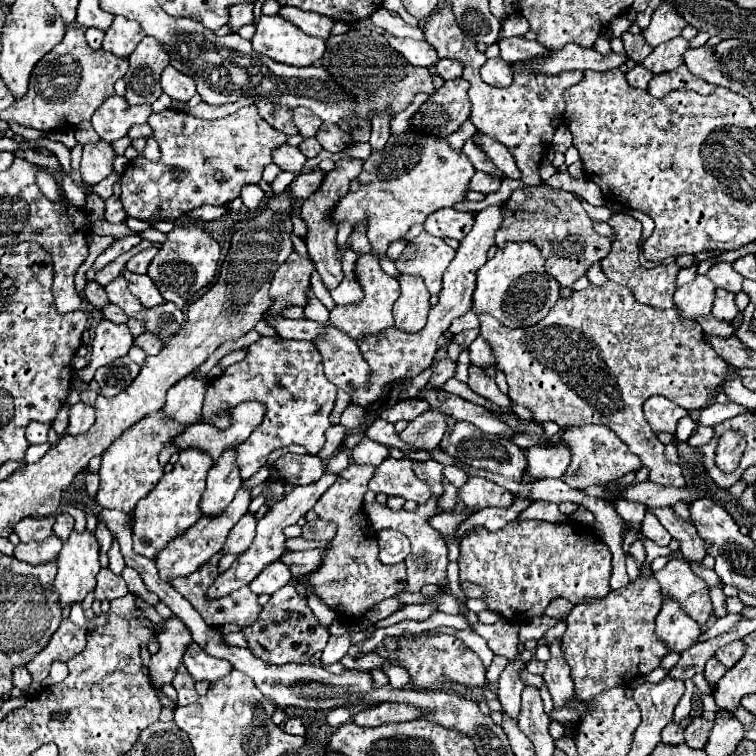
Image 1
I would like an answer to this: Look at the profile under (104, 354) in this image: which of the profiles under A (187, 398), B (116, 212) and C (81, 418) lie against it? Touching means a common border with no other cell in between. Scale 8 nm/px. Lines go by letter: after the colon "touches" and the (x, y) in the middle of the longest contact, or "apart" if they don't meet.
A: apart
B: apart
C: apart

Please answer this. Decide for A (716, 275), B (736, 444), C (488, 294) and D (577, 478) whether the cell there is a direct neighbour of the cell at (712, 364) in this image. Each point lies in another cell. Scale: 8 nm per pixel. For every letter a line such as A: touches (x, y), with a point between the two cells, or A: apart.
A: apart
B: apart
C: touches (518, 327)
D: touches (614, 433)

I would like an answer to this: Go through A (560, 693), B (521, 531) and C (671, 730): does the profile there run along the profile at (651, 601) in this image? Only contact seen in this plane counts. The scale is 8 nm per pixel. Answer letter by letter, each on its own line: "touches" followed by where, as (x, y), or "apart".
A: touches (568, 664)
B: touches (594, 598)
C: apart

